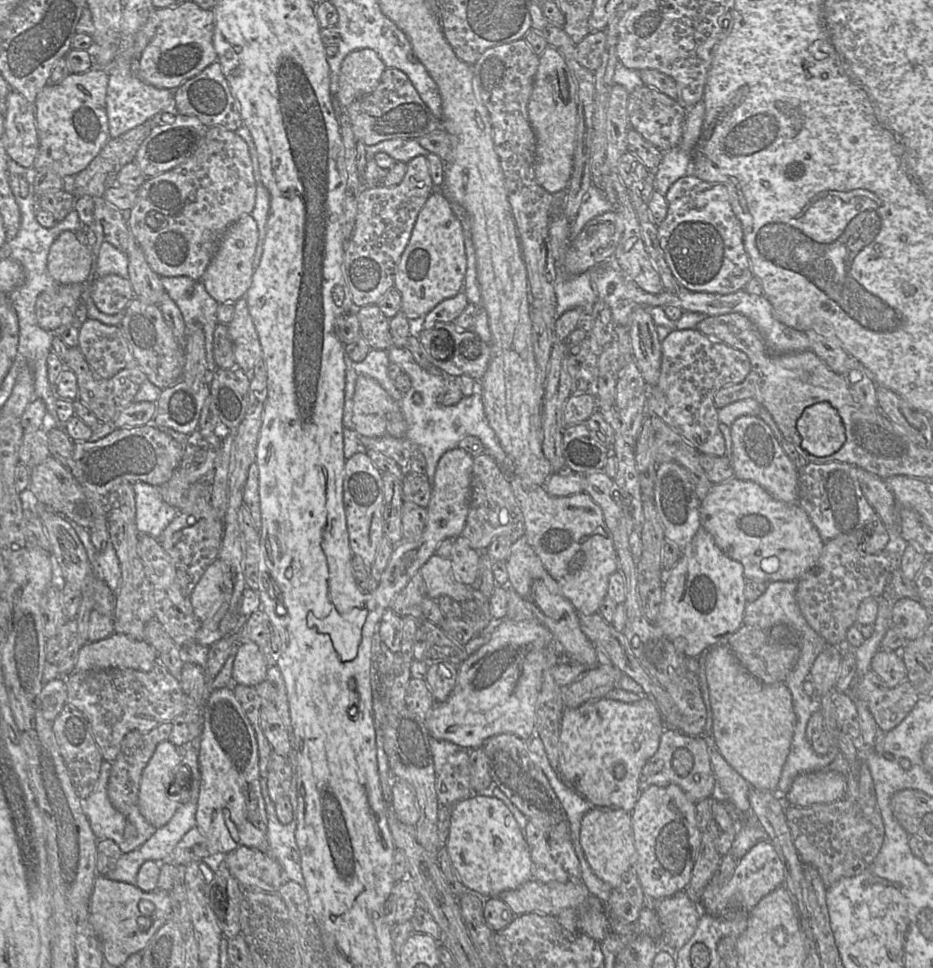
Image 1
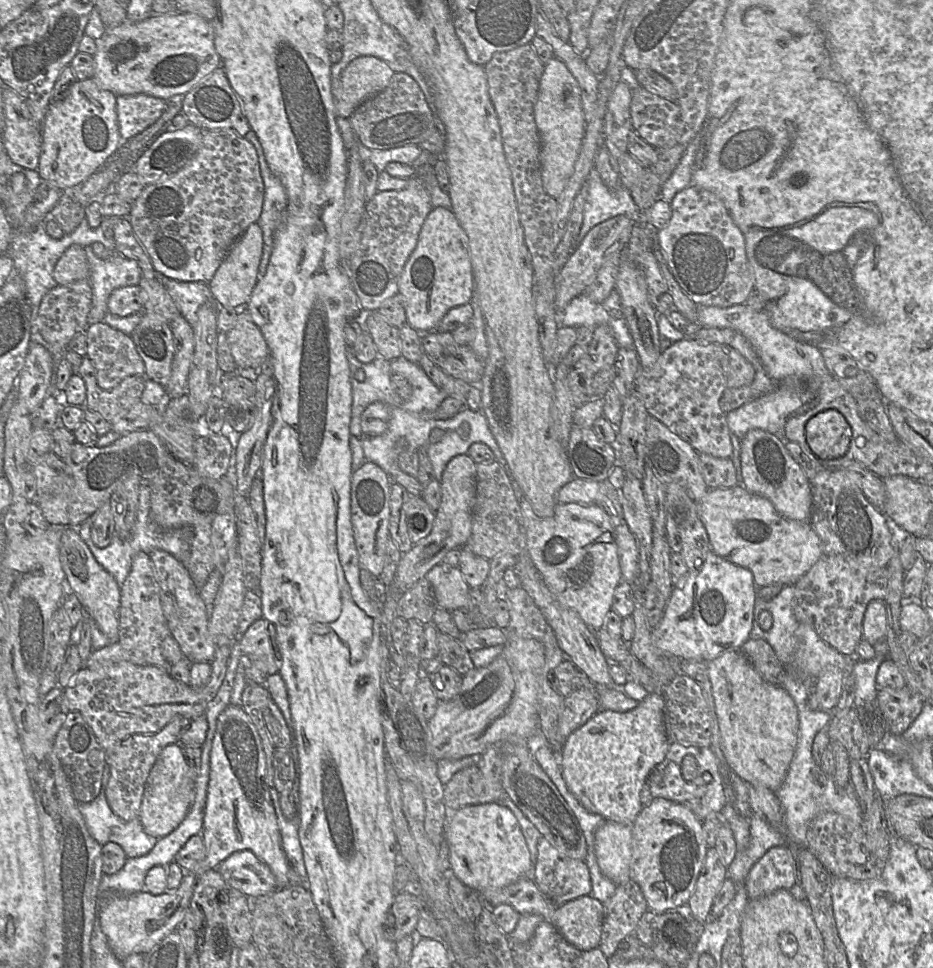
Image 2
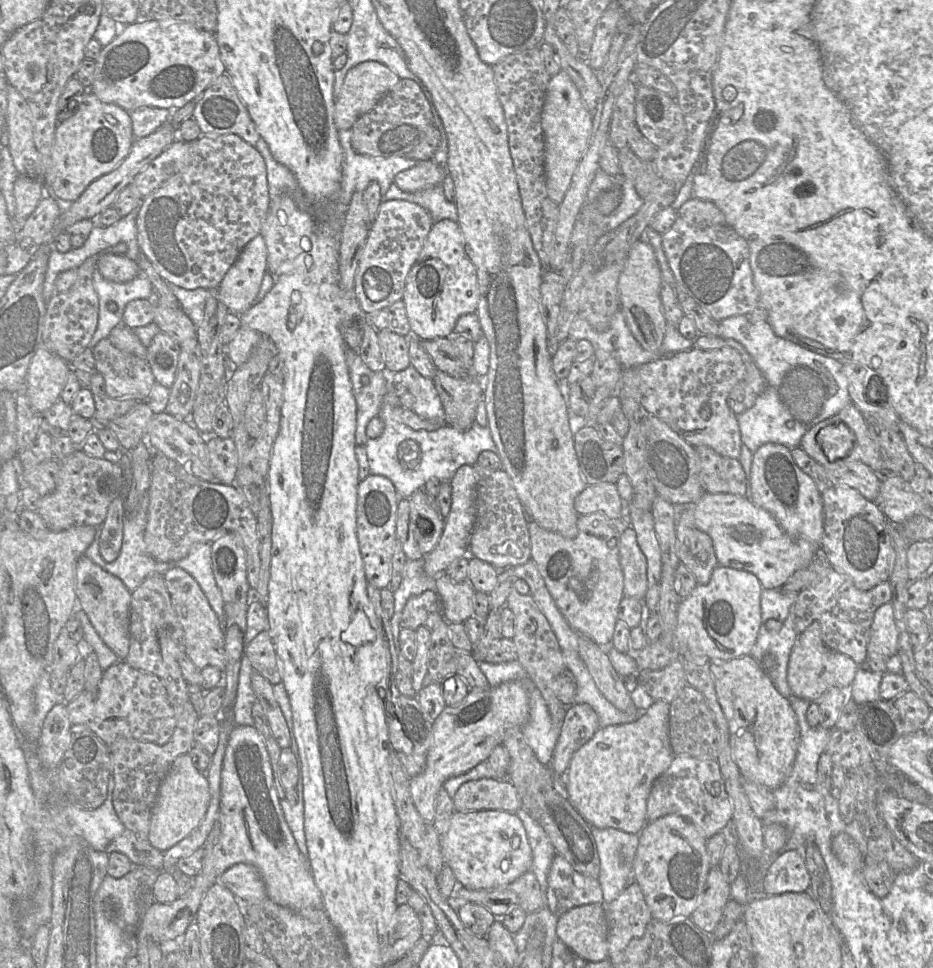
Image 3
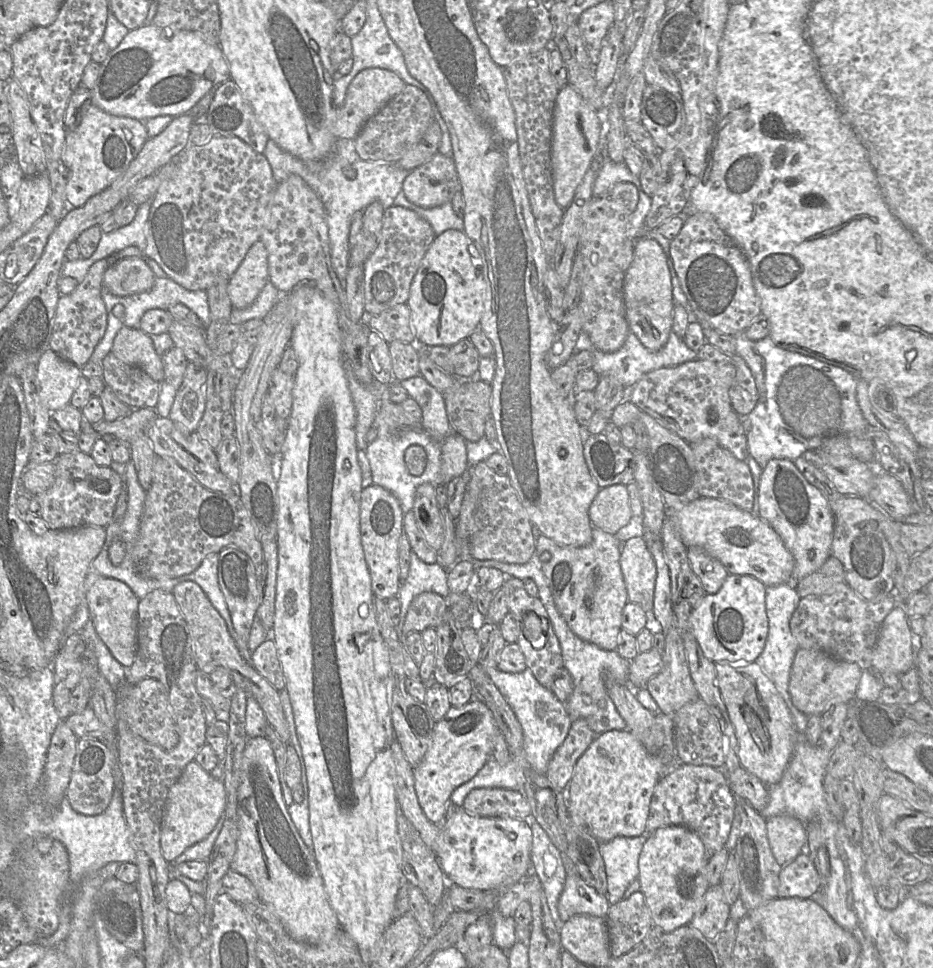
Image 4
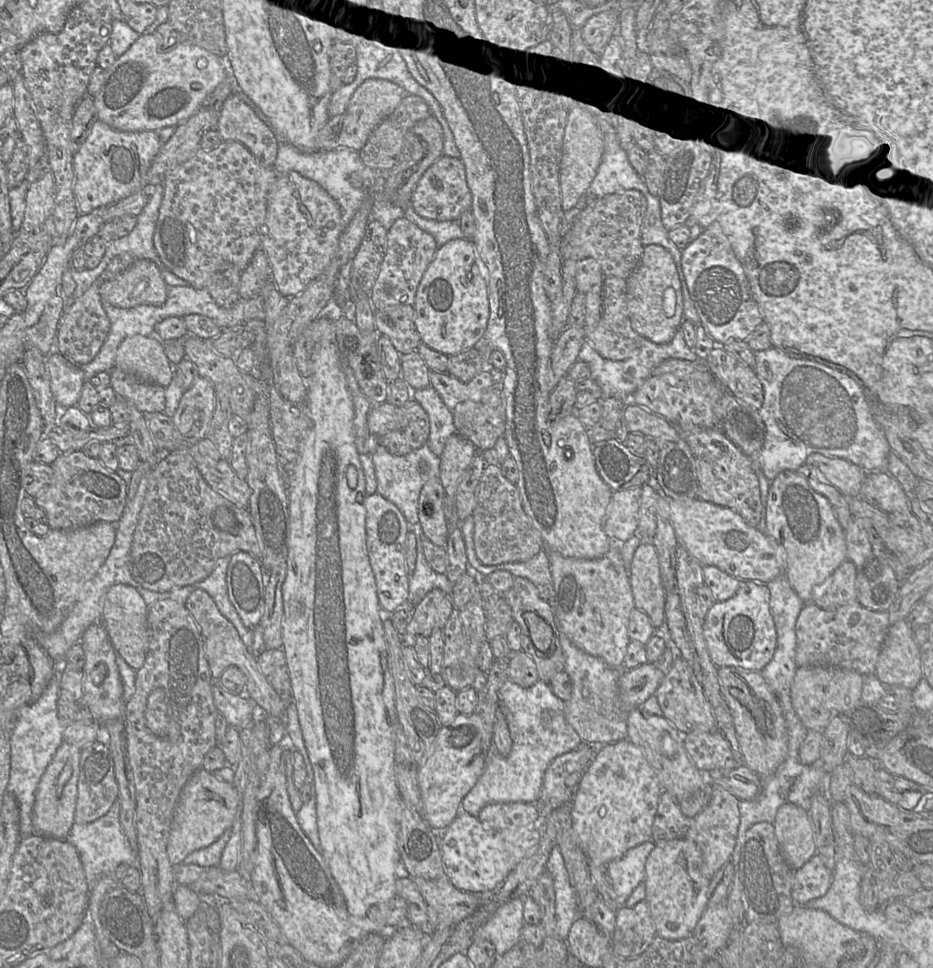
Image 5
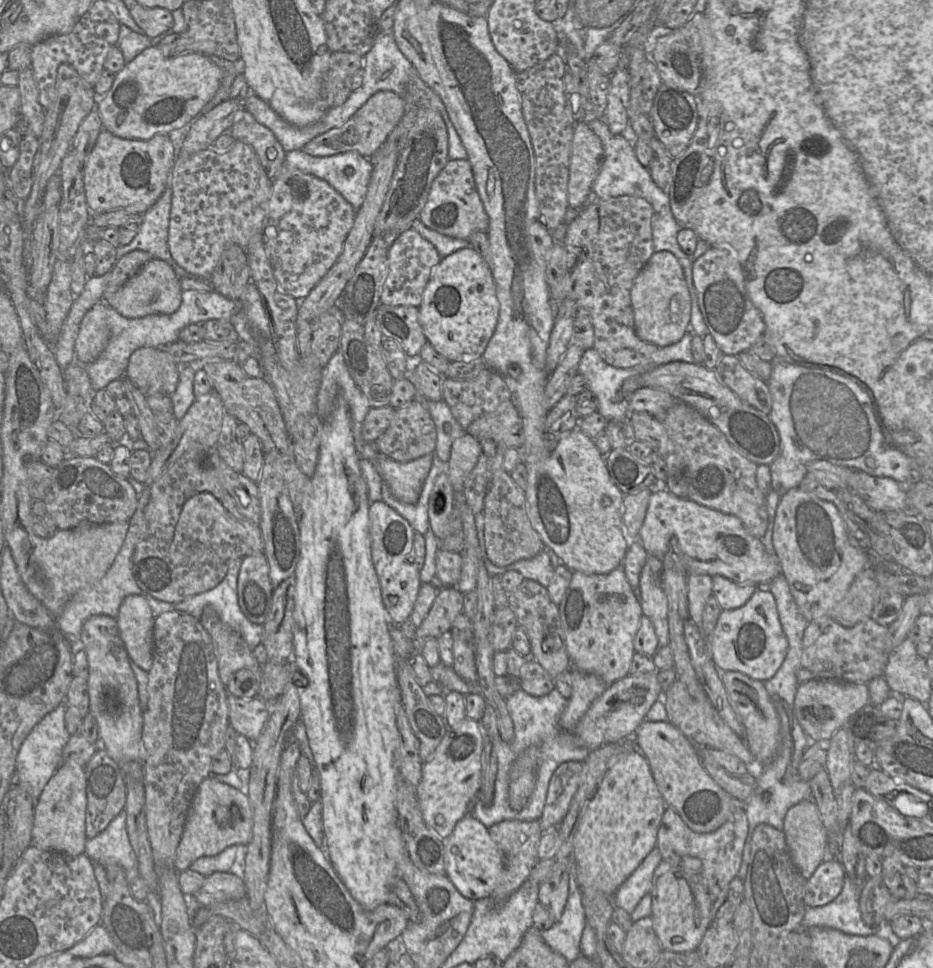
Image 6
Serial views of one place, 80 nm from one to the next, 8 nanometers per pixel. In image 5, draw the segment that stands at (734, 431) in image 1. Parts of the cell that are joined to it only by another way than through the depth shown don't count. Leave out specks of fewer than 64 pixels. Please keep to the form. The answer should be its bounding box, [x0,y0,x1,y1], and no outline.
[765,471,847,603]

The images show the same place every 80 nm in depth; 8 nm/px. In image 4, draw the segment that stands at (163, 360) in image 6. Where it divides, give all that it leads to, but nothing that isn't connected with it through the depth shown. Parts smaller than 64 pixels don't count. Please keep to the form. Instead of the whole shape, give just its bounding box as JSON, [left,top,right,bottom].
[112,327,163,382]

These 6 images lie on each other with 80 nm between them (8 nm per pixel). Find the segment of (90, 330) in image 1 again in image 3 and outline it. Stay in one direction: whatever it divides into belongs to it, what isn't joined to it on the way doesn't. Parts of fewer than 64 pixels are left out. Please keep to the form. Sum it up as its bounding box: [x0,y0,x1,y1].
[93,337,156,402]

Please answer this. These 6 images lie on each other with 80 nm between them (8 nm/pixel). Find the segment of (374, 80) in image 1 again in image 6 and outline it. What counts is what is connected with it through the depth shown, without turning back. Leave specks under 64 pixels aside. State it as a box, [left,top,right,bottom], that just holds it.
[302,91,404,158]

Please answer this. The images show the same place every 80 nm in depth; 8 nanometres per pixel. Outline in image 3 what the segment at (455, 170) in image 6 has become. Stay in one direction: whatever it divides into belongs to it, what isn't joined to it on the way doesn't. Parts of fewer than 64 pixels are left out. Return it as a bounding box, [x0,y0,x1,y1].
[394,159,448,192]

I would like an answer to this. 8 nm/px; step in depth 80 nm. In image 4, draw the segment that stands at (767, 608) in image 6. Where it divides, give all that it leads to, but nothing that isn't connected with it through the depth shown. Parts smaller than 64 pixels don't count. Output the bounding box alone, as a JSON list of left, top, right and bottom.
[689,574,769,663]

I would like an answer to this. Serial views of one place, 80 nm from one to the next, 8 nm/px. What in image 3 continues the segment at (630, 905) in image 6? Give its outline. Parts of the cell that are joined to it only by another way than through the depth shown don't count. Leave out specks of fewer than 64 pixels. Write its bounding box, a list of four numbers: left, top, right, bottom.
[591,826,639,904]

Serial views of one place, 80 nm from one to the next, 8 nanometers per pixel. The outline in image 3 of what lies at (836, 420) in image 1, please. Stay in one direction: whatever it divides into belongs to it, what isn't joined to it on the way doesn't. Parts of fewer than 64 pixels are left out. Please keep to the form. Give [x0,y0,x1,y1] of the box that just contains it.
[817,422,853,462]

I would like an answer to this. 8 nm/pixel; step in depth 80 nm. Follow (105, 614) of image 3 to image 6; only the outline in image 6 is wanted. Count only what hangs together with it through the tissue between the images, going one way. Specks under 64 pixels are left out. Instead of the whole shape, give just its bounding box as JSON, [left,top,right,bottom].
[116,595,154,671]

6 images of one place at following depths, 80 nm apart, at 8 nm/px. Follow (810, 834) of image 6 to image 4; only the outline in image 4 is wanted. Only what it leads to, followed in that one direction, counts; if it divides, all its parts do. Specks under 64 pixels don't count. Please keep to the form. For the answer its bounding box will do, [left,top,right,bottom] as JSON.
[766,814,806,866]

